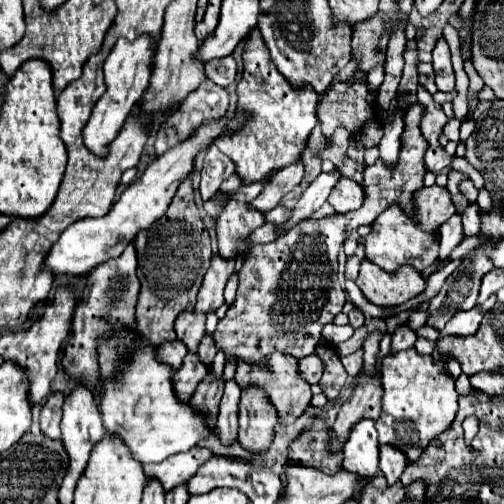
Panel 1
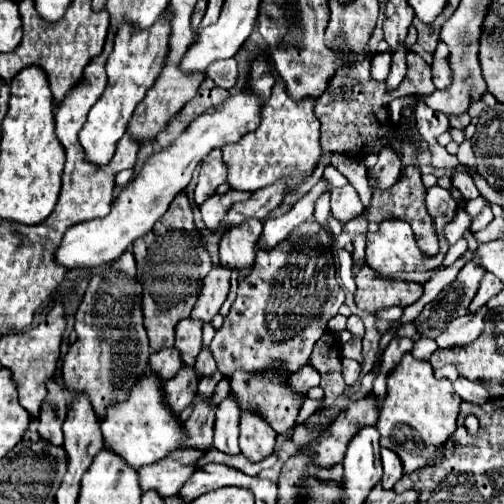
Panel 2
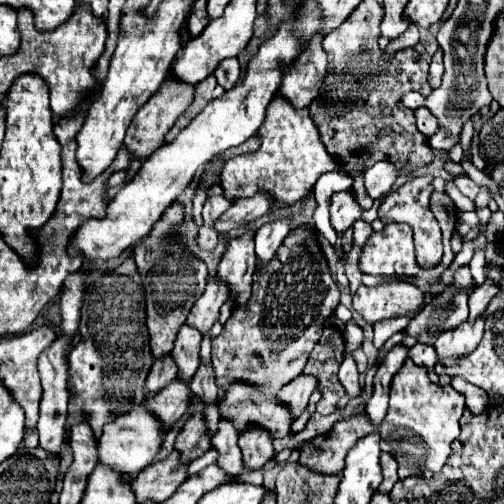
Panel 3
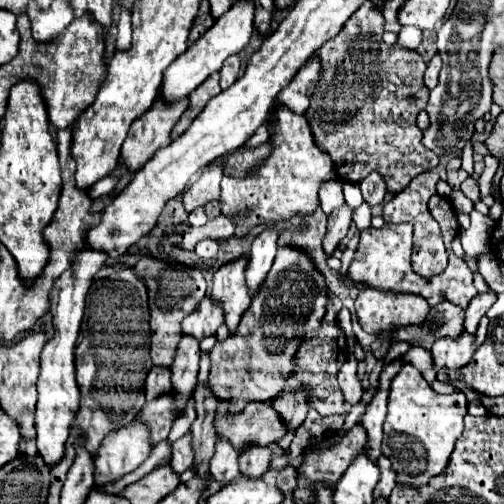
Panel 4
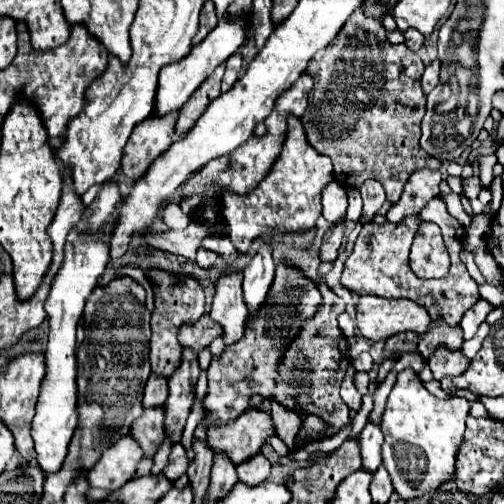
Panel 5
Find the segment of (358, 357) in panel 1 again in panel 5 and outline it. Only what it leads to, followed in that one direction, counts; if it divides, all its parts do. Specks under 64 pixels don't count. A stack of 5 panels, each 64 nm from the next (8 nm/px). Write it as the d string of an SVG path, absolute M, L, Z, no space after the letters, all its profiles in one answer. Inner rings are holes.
M350 366L348 372L346 372L346 378L342 382L342 400L348 404L348 408L352 412L358 412L360 406L362 406L362 394L356 390L356 386L352 382L352 376L354 376L354 368Z

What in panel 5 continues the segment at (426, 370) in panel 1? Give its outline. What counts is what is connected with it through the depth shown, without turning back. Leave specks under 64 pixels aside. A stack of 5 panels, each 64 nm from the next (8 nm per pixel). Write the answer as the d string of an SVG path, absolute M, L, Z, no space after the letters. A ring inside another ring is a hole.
M406 368L398 374L380 428L384 434L382 464L390 472L392 486L402 500L416 500L454 478L456 450L460 450L464 440L468 410L466 398L438 400L432 396L414 370Z

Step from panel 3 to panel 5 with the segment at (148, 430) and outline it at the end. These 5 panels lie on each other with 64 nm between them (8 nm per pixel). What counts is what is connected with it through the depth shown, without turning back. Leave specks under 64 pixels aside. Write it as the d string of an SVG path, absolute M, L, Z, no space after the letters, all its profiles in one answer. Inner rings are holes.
M124 436L102 454L96 466L88 472L88 482L94 488L120 490L134 476L140 460L142 448L132 436Z

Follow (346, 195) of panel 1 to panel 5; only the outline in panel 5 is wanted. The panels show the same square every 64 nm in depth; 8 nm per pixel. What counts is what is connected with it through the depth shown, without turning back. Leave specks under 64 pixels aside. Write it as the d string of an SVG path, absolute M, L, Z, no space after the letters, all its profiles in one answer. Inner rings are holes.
M338 222L326 236L320 248L320 260L322 262L334 262L338 256L338 248L342 244L342 232L344 232L344 222Z

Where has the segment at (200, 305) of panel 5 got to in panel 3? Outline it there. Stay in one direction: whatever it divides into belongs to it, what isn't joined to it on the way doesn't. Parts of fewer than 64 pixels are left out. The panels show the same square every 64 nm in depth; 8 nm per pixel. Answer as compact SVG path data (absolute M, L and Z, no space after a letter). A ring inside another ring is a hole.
M172 204L168 210L170 212L166 212L166 216L158 222L156 230L148 238L144 238L142 244L134 250L134 262L142 276L142 284L146 288L146 314L148 314L146 324L148 324L148 332L150 332L150 348L152 348L154 358L164 358L172 352L176 332L186 322L192 304L204 292L204 284L206 284L206 276L208 276L206 264L200 262L196 256L164 252L162 236L158 236L158 234L170 232L174 218L182 220L182 206Z

